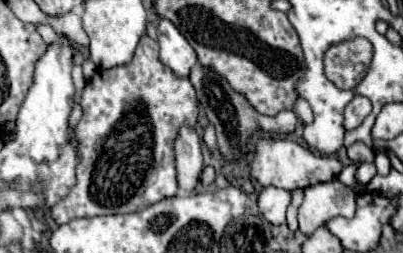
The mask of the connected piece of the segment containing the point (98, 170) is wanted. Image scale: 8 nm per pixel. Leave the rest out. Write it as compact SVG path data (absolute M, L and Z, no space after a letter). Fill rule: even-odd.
M143 35L129 65L97 69L93 77L87 79L79 105L83 115L75 127L75 139L79 145L81 163L77 167L75 187L65 199L61 199L61 203L51 209L51 217L57 225L69 223L77 217L135 213L177 193L173 139L177 135L177 127L183 127L185 123L189 123L189 127L195 125L197 97L187 77L177 77L167 65L159 61L157 41Z

